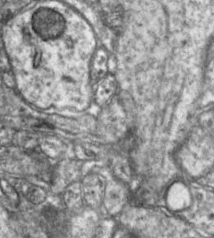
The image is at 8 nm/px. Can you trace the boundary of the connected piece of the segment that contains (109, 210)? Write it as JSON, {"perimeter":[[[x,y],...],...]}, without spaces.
{"perimeter":[[[109,166],[93,167],[90,173],[98,174],[104,179],[104,192],[98,209],[100,216],[117,218],[124,207],[134,201],[129,187],[113,175]]]}

